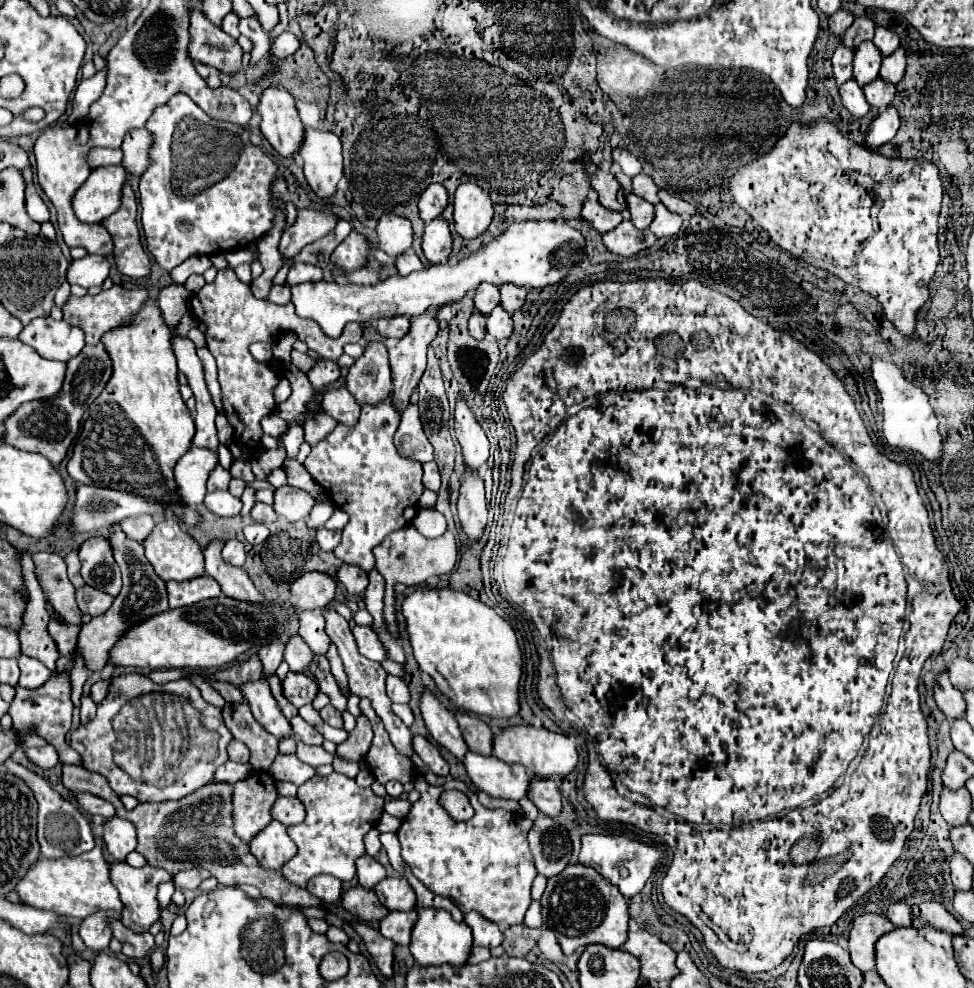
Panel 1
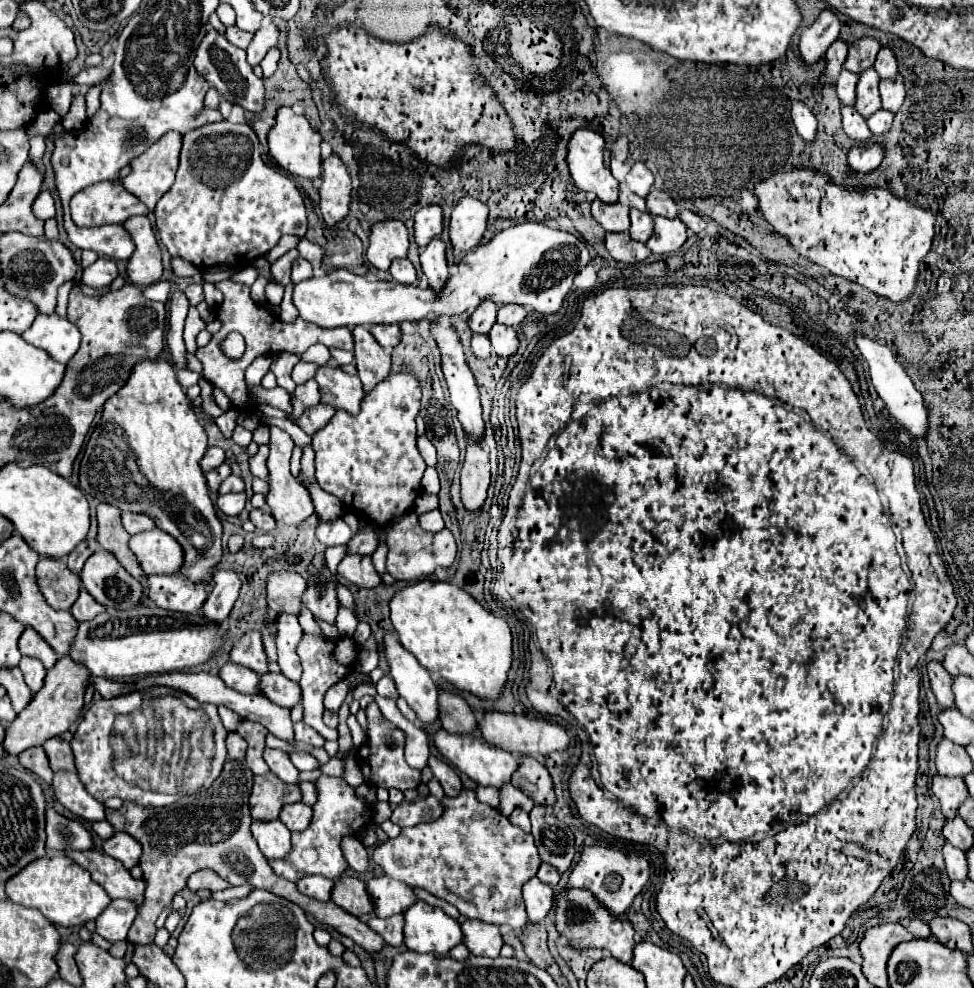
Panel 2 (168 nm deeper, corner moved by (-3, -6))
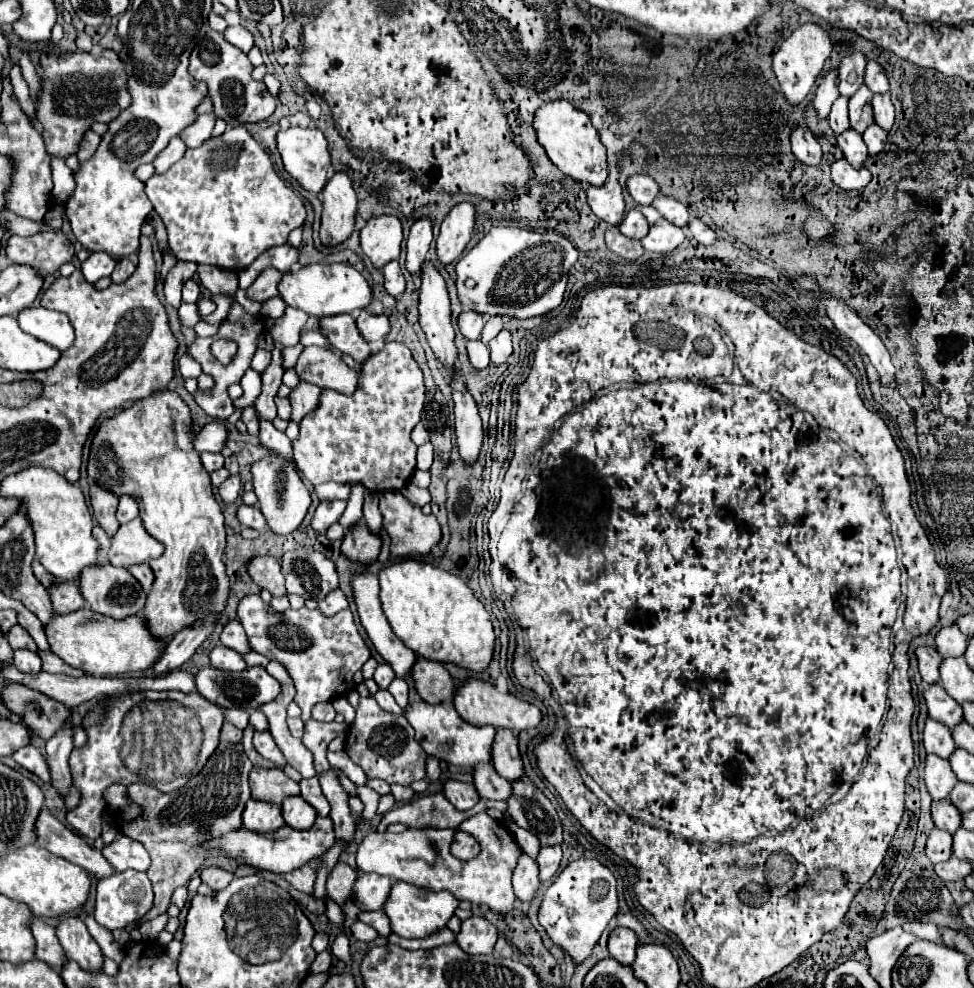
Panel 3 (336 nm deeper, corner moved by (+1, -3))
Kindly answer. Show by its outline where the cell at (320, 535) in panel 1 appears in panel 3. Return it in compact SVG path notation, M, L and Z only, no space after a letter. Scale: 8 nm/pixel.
M321 501L317 511L315 511L315 517L313 517L313 529L317 533L325 533L329 525L333 525L335 521L339 521L339 517L343 515L345 511L345 505L347 501Z

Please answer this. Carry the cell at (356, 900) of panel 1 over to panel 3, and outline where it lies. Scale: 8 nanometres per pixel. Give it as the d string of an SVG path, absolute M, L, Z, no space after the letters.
M337 861L327 877L327 895L335 903L343 903L349 897L355 879L357 879L357 871L353 871L347 863Z

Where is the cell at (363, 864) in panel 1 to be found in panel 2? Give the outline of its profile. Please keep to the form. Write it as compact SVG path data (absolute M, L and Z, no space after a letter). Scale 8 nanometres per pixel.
M343 838L343 852L345 852L345 860L349 862L349 866L357 874L371 872L371 868L369 868L369 854L367 854L367 850L361 844L359 838Z

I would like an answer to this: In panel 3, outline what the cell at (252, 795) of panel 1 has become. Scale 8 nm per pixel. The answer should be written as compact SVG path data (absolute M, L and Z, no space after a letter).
M253 767L249 773L249 785L253 799L271 801L277 805L281 805L281 801L289 795L299 795L299 785L281 769Z

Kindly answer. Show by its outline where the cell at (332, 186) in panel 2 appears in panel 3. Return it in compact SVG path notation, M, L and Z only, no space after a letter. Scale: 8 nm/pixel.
M335 173L323 189L323 217L319 237L325 247L347 241L355 227L357 193L345 173Z

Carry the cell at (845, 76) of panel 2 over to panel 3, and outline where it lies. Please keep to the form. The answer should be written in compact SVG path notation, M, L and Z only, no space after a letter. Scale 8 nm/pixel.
M839 97L833 107L831 107L831 113L829 113L829 125L833 129L835 135L841 135L843 131L849 129L849 117L847 117L847 101L845 97Z

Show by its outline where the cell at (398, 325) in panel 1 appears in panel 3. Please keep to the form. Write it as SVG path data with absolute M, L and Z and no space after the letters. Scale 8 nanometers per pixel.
M361 311L355 319L357 329L361 331L361 337L371 343L371 341L379 341L389 333L389 319L385 315L373 315L367 311Z

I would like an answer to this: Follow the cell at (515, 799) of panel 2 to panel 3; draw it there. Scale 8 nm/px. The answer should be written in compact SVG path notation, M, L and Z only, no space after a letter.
M479 763L473 767L473 785L485 799L503 801L509 797L509 781L497 775L491 763Z

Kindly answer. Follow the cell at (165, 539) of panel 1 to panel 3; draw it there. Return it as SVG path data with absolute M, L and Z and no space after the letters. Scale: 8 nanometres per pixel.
M137 517L121 525L117 533L111 537L111 549L107 553L107 559L115 567L129 567L137 563L147 563L149 559L159 557L161 553L163 545L151 539L141 519Z

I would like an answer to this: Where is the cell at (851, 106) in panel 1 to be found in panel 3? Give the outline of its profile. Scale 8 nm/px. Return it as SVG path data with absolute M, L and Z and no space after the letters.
M847 129L843 135L837 137L837 143L843 151L843 157L857 169L861 169L865 165L867 159L867 147L863 143L863 137L857 135L857 131Z

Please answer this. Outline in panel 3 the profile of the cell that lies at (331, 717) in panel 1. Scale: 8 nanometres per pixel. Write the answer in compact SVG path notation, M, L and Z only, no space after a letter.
M327 701L327 703L317 703L315 707L313 707L313 719L315 721L333 721L335 719L335 709L333 709L333 705Z

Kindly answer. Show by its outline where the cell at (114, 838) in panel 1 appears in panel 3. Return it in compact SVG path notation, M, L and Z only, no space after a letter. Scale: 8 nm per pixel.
M119 835L111 845L105 845L101 853L105 855L105 859L113 865L117 873L127 871L127 869L147 871L151 863L145 847L125 835Z

